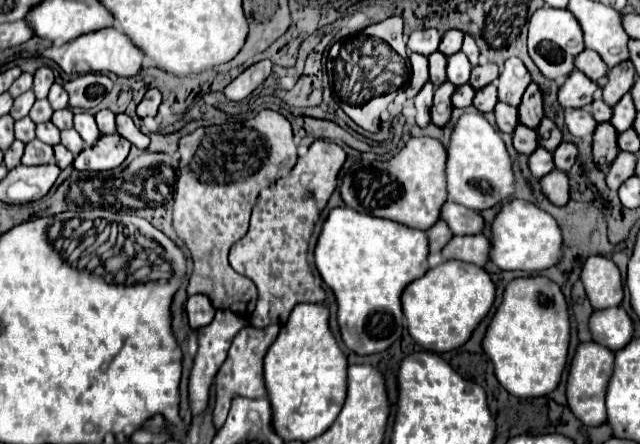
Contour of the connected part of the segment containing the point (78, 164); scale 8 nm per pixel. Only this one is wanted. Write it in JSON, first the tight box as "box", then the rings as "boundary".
{"box":[74,134,130,170],"boundary":[[[108,134],[100,136],[100,140],[92,148],[84,148],[76,160],[74,168],[76,170],[112,170],[118,168],[128,152],[130,152],[128,140],[124,140],[120,134]]]}

